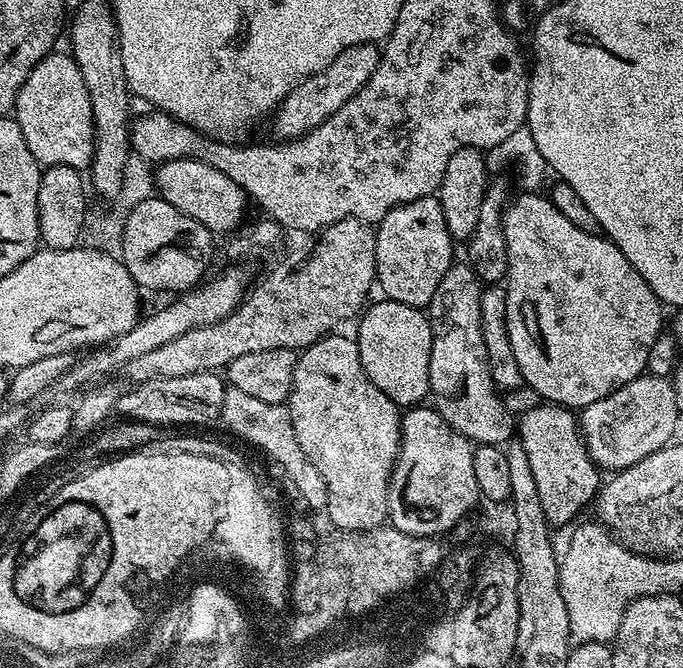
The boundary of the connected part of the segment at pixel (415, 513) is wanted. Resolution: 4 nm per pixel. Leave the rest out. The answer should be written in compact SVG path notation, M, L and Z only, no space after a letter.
M413 406L403 413L400 422L400 453L388 479L388 520L406 535L439 537L465 519L468 511L478 504L480 491L474 482L474 445L462 434L458 434L432 406Z

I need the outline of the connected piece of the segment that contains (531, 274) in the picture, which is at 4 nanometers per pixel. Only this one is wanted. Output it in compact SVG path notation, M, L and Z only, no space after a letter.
M525 191L515 200L516 197L504 210L504 241L508 259L506 322L504 325L510 338L510 350L514 350L514 358L518 362L518 370L522 370L525 385L538 390L541 401L579 410L590 406L590 402L598 402L598 398L606 398L614 390L626 386L626 382L645 375L650 358L650 346L654 346L654 342L662 334L663 328L660 327L663 324L665 327L666 324L665 309L662 307L660 299L654 294L654 290L650 290L650 286L642 278L642 274L638 274L638 270L634 270L634 266L630 266L626 254L622 254L622 250L618 250L618 246L613 240L603 234L597 234L595 231L587 232L574 226L574 222L570 222L570 218L566 218L566 214L562 214L562 210L558 210L558 206L554 206L547 195Z

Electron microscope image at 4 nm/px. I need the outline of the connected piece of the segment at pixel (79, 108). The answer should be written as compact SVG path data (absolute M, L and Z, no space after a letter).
M53 50L30 70L30 78L22 82L22 90L18 90L14 118L22 130L22 138L26 138L26 146L30 146L30 154L34 154L36 163L41 166L70 166L81 170L92 163L94 150L94 118L90 106L90 94L86 90L86 82L82 82L82 74L67 51Z

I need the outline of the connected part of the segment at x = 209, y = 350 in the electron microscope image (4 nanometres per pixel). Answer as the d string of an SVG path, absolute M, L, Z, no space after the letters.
M346 218L320 229L313 240L316 241L312 249L301 260L294 261L292 265L278 265L257 288L255 285L245 295L244 301L229 316L217 324L186 330L186 334L178 334L178 338L166 342L166 346L158 346L158 350L149 350L138 358L130 358L130 362L126 362L122 369L122 375L129 380L127 383L135 386L162 378L182 378L186 374L224 370L230 362L234 362L234 358L241 354L258 354L258 350L303 350L323 336L335 333L339 324L352 319L355 321L369 303L368 291L376 284L375 227L358 218Z

